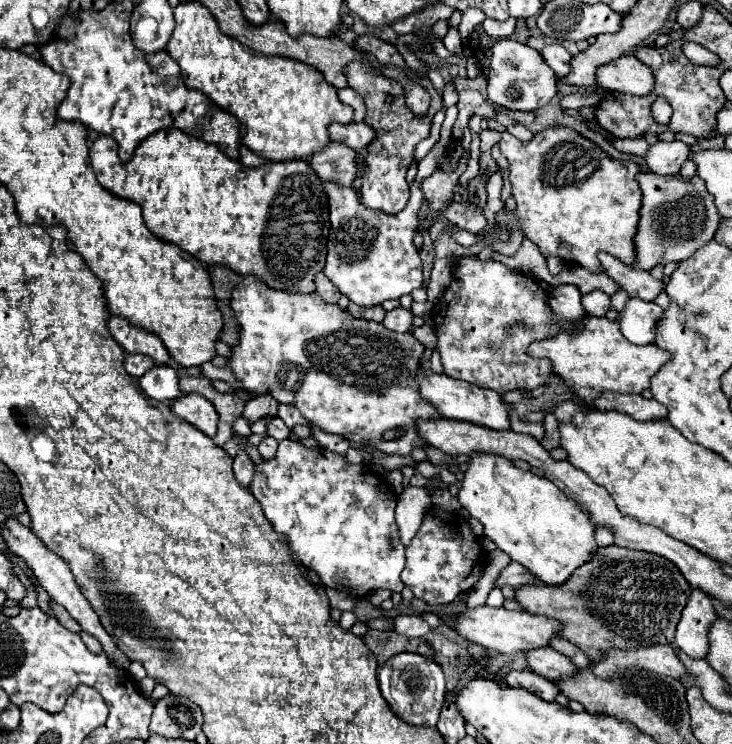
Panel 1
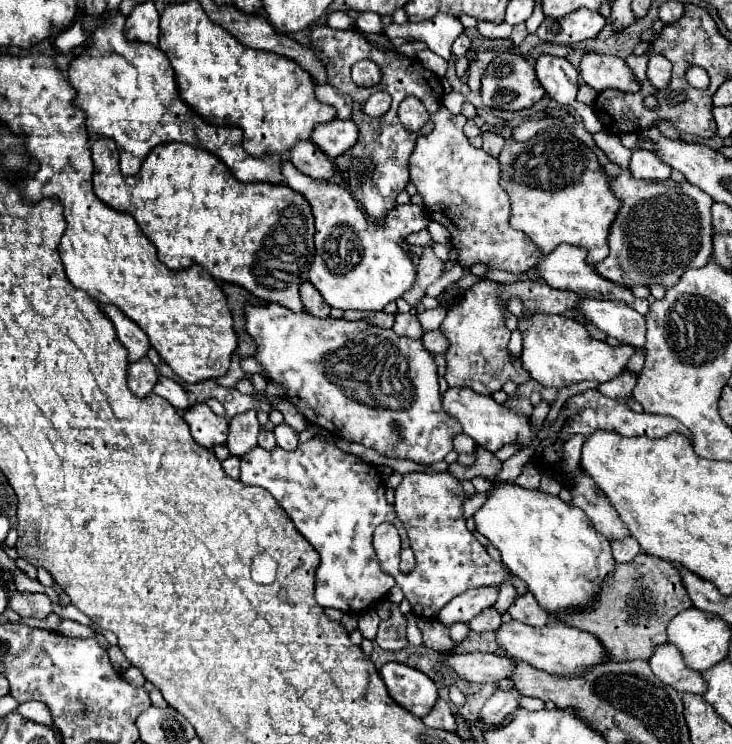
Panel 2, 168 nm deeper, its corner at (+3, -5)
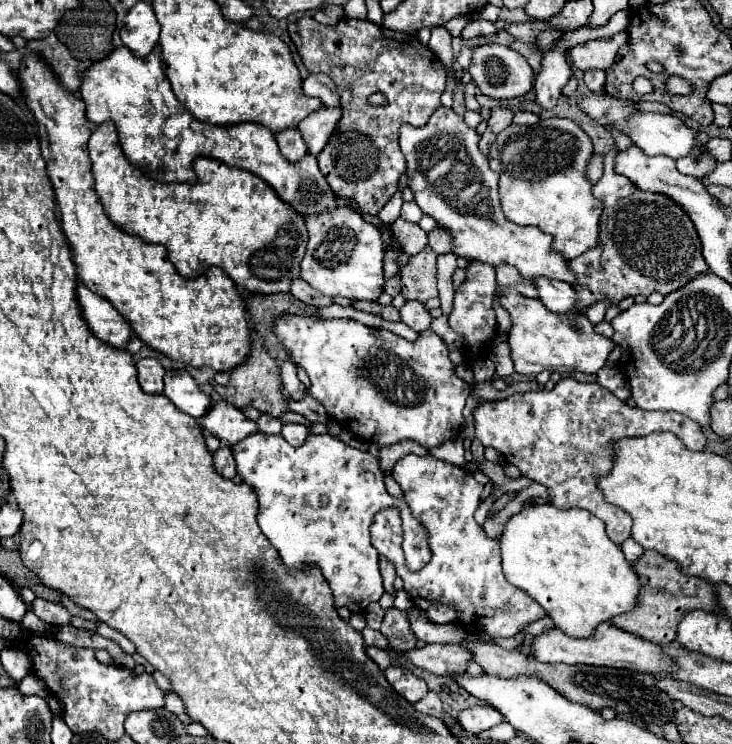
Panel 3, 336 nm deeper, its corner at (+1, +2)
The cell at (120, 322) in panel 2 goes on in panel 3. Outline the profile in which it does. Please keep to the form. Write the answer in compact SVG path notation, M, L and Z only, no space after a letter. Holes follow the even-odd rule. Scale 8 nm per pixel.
M78 283L76 287L76 301L92 335L116 349L122 349L128 343L128 339L132 337L132 329L108 301L100 299L100 295L92 293L82 283Z

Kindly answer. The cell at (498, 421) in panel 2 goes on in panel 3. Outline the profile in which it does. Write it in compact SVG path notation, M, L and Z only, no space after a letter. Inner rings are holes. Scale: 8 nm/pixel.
M562 379L552 391L514 393L502 401L482 403L474 411L474 433L484 447L494 447L516 465L520 473L548 489L550 503L558 509L586 509L604 521L608 537L622 545L630 537L632 517L604 503L598 481L614 465L612 443L624 437L644 437L656 431L672 431L690 451L700 451L706 437L696 421L672 411L644 411L616 399L598 383Z

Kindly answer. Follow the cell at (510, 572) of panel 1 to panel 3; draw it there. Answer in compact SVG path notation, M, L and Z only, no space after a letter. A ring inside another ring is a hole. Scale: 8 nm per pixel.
M430 605L426 609L426 617L432 623L454 623L456 621L456 611L452 611L452 607L436 607L436 605Z

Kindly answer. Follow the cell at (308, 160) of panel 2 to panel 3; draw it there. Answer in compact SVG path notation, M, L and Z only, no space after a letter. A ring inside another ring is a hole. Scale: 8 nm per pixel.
M284 129L276 133L276 141L280 145L282 155L288 161L298 161L300 157L304 157L308 151L304 147L304 141L300 139L300 133L296 129Z

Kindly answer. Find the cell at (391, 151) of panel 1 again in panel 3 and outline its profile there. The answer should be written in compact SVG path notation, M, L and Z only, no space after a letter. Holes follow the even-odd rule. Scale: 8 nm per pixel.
M300 17L288 23L288 33L298 49L304 67L308 71L328 73L334 79L340 95L342 117L326 147L316 157L320 171L338 197L352 201L360 213L376 215L384 207L384 203L398 191L398 179L406 169L406 159L398 145L398 129L402 123L420 127L426 125L430 115L440 107L440 95L446 89L444 65L432 55L432 51L428 51L428 47L418 41L418 37L388 31L380 25L374 25L372 21L340 19L336 25L322 25L312 17ZM372 93L386 95L386 105L370 105L368 97Z

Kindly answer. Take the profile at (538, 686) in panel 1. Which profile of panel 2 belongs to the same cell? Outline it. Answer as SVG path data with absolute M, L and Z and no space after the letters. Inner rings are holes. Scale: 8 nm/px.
M514 686L510 690L494 692L490 696L490 700L484 704L484 708L480 712L480 720L490 726L502 724L508 714L512 714L516 708L520 708L520 698L522 698L522 692Z

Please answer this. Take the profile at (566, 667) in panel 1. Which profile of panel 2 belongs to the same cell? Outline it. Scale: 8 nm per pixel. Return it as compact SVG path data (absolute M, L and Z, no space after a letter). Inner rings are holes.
M472 652L472 654L452 654L446 664L468 682L500 682L510 680L516 662L508 656Z

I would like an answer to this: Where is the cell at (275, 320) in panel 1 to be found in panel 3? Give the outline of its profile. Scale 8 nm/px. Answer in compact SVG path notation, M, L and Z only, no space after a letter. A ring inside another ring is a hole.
M286 315L276 321L274 333L290 353L290 361L304 367L312 387L310 393L324 407L328 417L336 419L344 427L368 443L392 445L396 441L412 439L426 449L438 447L448 439L454 439L462 427L462 409L470 395L470 385L454 375L454 365L448 357L448 347L434 331L422 331L416 341L406 341L396 333L384 329L372 329L358 321L346 319L314 319Z

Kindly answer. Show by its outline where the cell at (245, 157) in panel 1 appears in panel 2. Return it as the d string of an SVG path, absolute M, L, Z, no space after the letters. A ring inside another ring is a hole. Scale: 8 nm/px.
M288 158L280 160L286 184L306 196L316 220L316 260L308 272L310 282L332 308L340 310L384 310L392 300L402 298L416 282L416 266L402 248L408 234L430 224L422 206L402 204L388 212L384 224L368 220L350 190L330 180L318 180L302 174Z

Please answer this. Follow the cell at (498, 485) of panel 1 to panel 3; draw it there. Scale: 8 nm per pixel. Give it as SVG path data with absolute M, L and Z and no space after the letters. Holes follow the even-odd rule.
M550 503L524 507L506 523L506 529L500 537L500 549L502 571L508 583L520 587L536 603L540 603L554 625L570 637L590 637L600 623L632 611L638 603L638 593L642 585L634 567L626 561L622 549L608 539L608 535L604 533L604 523L600 523L600 519L596 519L590 511L560 511Z

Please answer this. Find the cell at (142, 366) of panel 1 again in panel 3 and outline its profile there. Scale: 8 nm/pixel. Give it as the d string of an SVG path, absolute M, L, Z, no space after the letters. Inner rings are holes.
M142 359L136 363L138 369L138 383L144 393L156 395L164 389L164 367L156 359Z

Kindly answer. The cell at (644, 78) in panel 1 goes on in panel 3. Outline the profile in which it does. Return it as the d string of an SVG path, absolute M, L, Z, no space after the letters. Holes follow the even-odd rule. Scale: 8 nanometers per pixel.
M616 33L612 37L604 39L592 39L580 45L574 45L568 49L568 57L574 63L574 67L586 71L586 69L608 69L614 65L614 57L622 45L628 43L628 33Z

